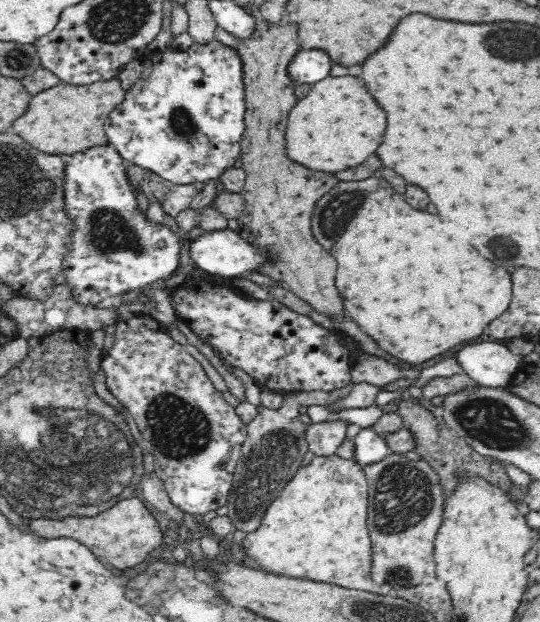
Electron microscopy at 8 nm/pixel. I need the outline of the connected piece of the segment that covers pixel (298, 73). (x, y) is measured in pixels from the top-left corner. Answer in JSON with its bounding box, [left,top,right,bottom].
[288,49,332,84]

